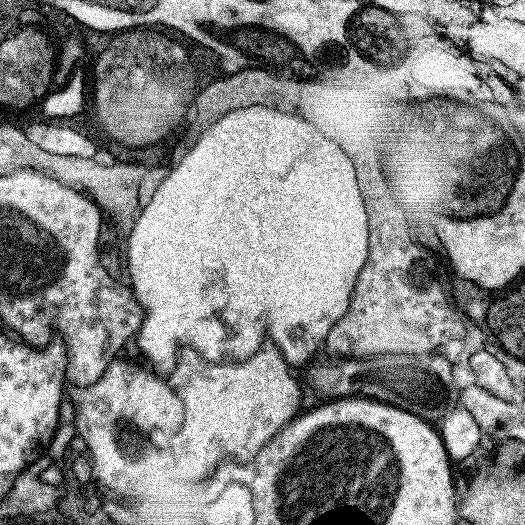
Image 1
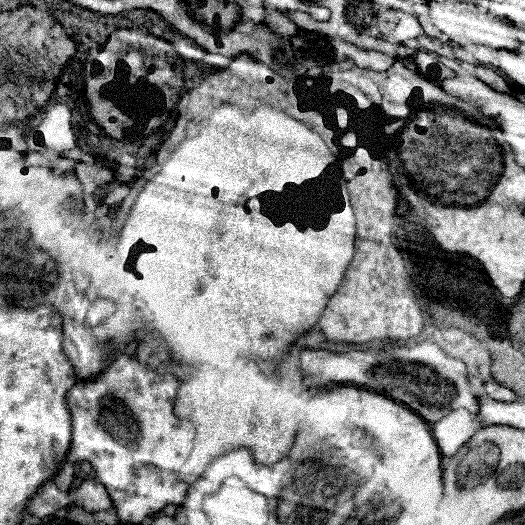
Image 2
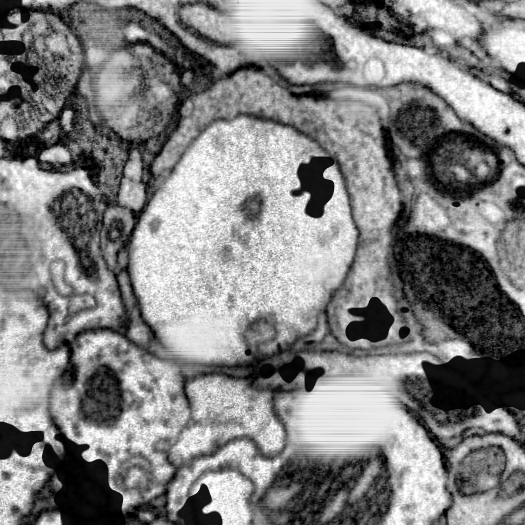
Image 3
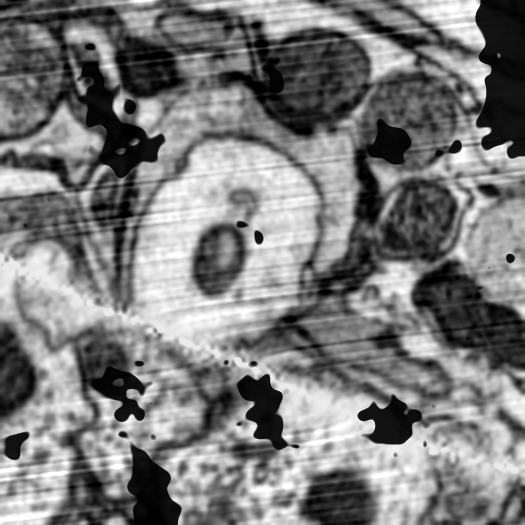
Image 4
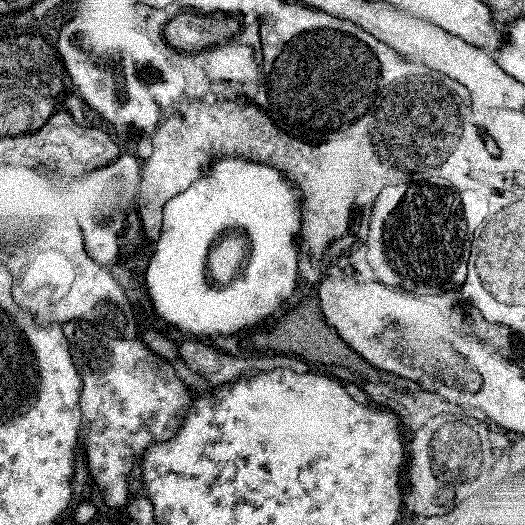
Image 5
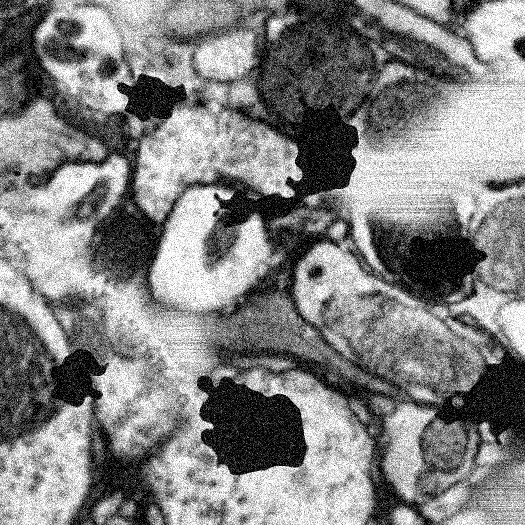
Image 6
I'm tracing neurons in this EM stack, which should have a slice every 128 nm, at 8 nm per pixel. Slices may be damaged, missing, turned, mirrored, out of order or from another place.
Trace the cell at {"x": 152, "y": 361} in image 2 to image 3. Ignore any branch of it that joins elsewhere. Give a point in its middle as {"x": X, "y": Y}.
{"x": 138, "y": 333}

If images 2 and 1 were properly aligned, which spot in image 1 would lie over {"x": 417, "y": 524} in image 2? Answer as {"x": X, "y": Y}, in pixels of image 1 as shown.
{"x": 407, "y": 520}

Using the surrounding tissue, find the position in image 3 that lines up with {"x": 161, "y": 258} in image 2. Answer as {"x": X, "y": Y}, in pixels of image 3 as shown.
{"x": 169, "y": 264}

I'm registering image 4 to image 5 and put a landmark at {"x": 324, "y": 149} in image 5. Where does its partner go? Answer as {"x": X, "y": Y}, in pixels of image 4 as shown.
{"x": 316, "y": 146}

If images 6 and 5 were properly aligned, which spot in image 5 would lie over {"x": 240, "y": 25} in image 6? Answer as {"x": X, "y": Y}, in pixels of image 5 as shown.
{"x": 248, "y": 33}

